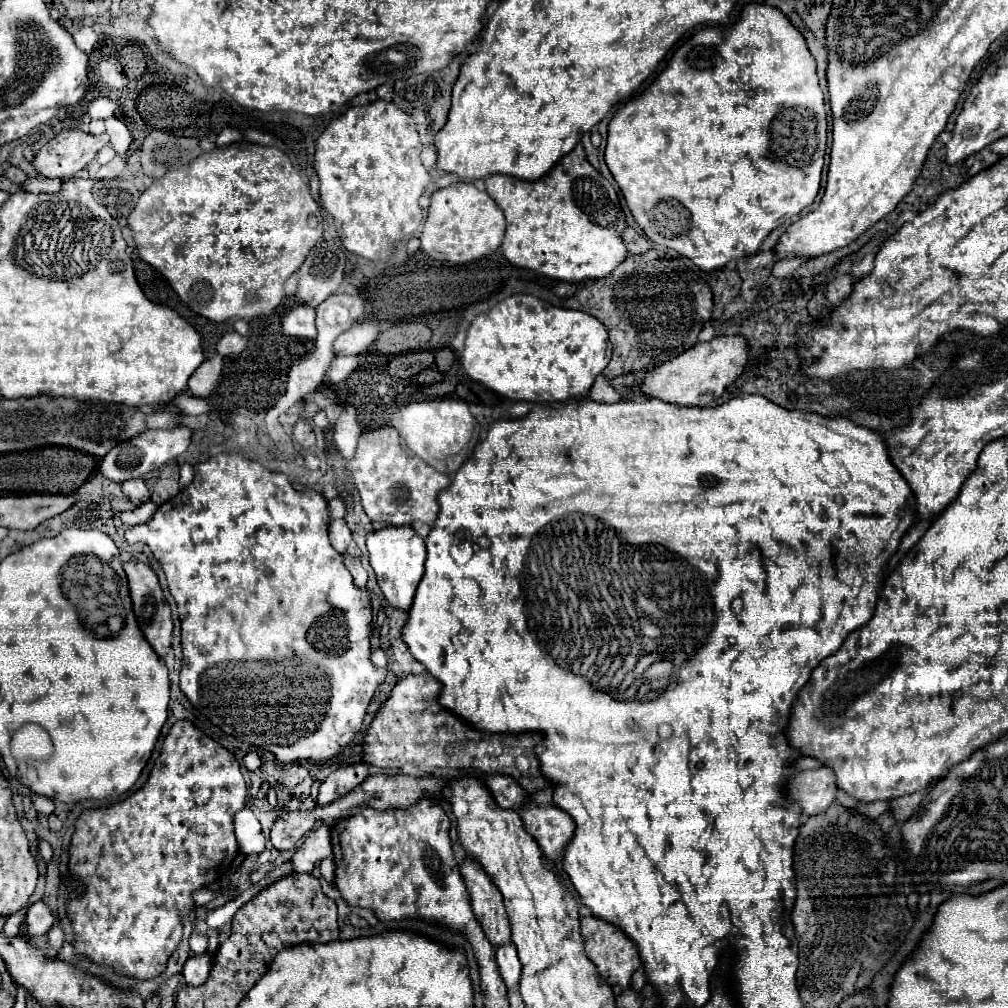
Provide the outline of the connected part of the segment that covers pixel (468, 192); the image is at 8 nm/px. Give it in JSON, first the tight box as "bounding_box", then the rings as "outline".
{"bounding_box":[420,181,506,265],"outline":[[[460,181],[432,193],[432,203],[428,207],[426,225],[420,233],[420,243],[432,259],[464,265],[494,251],[502,243],[504,229],[506,221],[494,199],[486,191],[478,191],[472,183]]]}

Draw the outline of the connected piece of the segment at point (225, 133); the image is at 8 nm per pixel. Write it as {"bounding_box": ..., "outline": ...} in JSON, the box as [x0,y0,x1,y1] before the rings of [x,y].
{"bounding_box":[216,128,244,147],"outline":[[[232,128],[224,129],[216,139],[216,146],[221,147],[226,144],[244,141],[243,135],[240,131]]]}

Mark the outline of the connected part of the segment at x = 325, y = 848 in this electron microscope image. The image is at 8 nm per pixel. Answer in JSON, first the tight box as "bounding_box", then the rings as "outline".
{"bounding_box":[292,825,332,873],"outline":[[[322,825],[316,831],[310,831],[304,843],[292,855],[292,873],[312,873],[314,865],[326,857],[332,857],[330,845],[330,827]]]}

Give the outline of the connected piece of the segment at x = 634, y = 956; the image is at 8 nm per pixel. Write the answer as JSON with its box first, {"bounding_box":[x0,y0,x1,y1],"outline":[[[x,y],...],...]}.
{"bounding_box":[580,915,640,989],"outline":[[[592,915],[580,919],[580,929],[582,929],[584,951],[586,951],[588,959],[596,965],[598,975],[610,985],[620,985],[622,989],[628,989],[632,973],[640,967],[640,955],[638,955],[636,945],[618,927],[612,927],[610,923],[600,921]]]}

